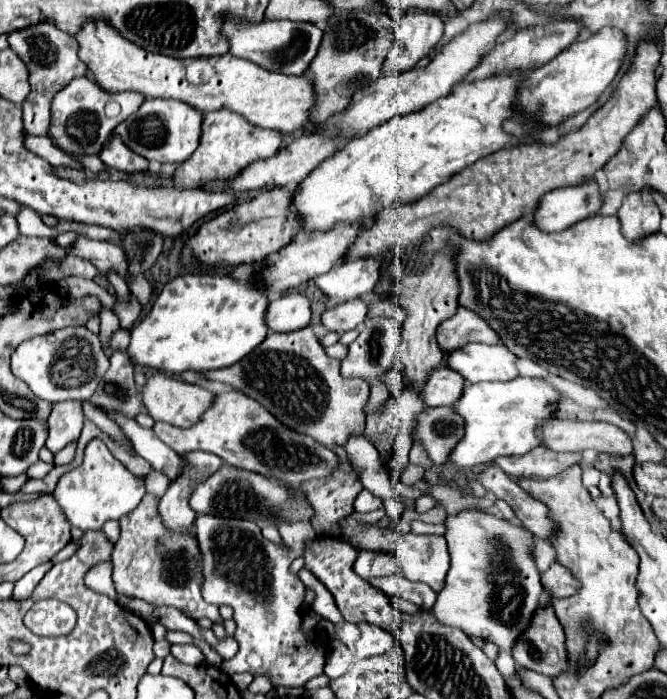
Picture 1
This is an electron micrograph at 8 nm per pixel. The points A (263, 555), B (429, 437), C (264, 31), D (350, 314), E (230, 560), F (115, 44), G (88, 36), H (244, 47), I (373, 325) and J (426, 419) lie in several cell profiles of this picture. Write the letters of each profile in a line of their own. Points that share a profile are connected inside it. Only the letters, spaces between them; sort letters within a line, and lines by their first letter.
A E
B J
C H
D
F G
I

